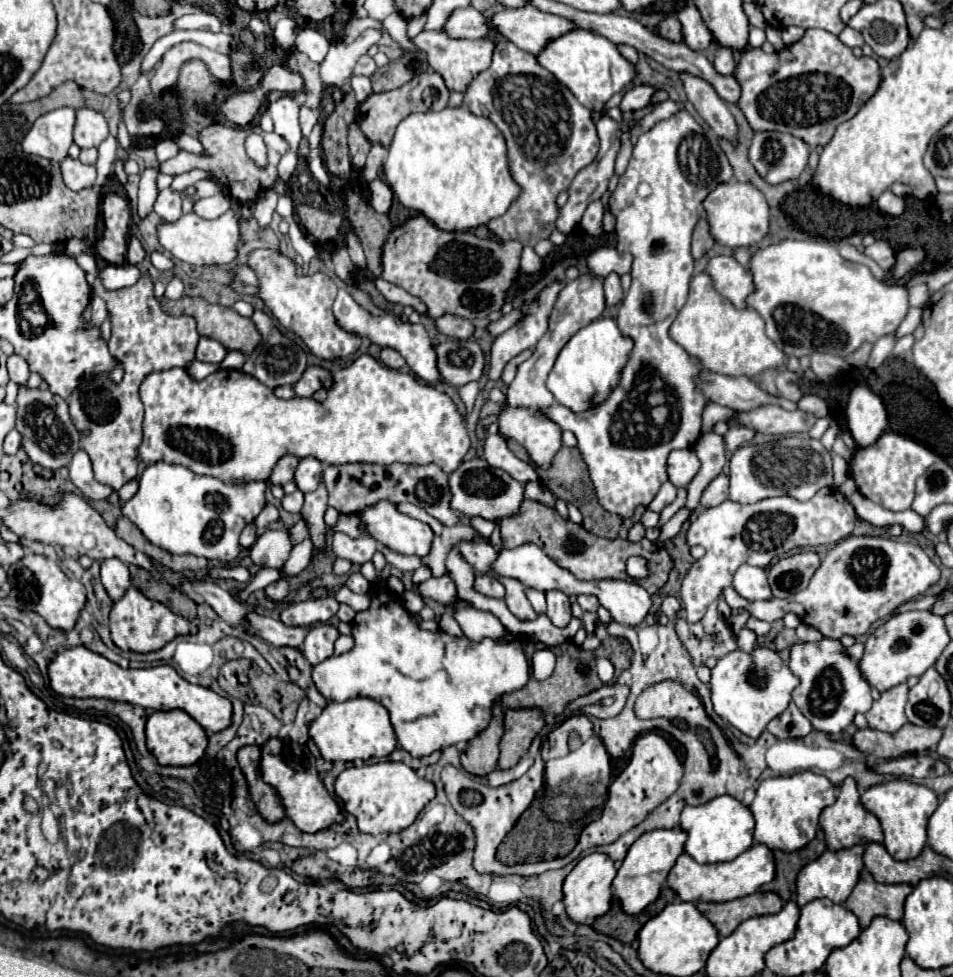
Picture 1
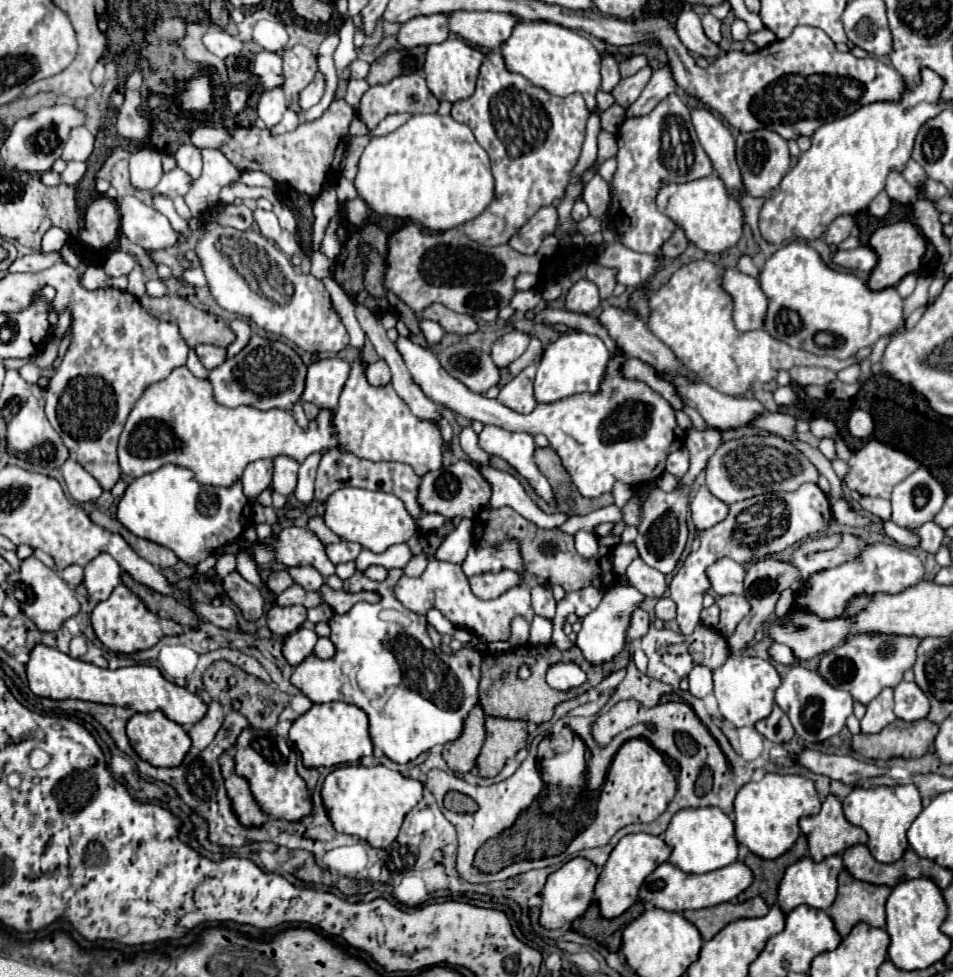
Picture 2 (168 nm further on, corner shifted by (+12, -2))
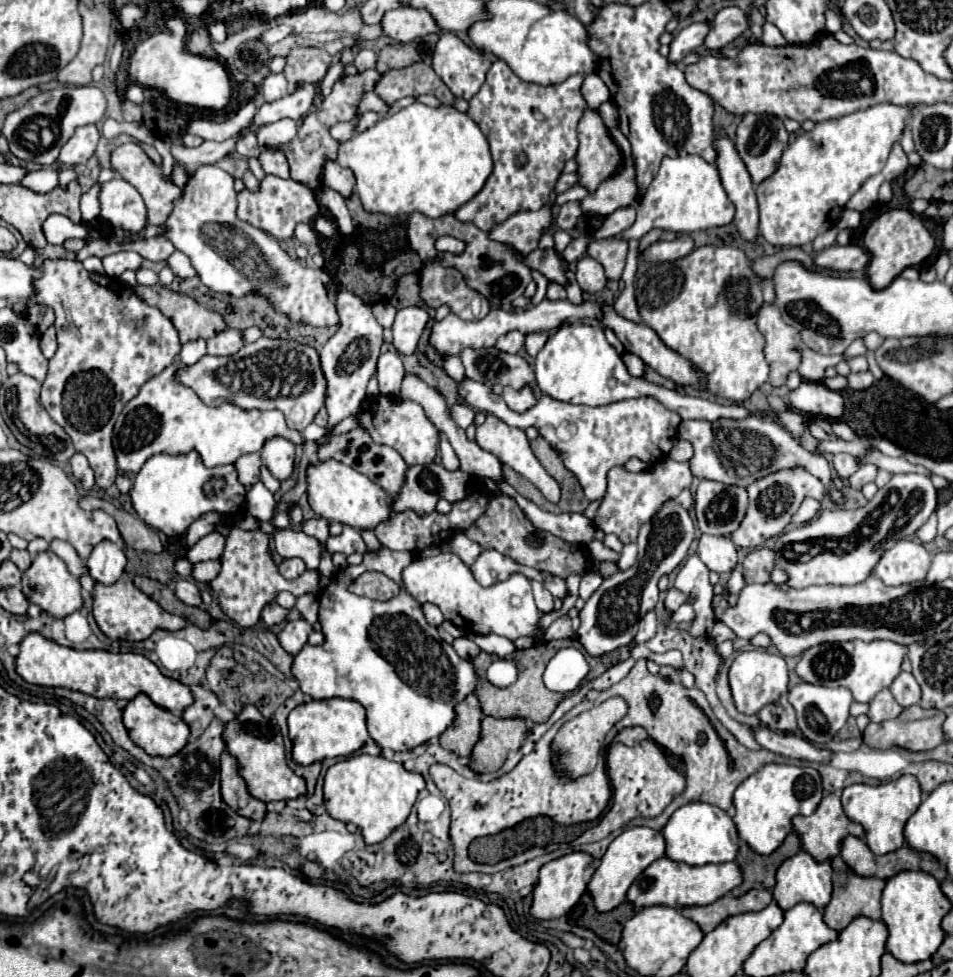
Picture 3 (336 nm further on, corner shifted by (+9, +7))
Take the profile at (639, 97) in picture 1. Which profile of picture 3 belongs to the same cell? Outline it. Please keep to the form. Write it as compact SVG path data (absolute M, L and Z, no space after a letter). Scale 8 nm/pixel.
M597 74L585 76L583 86L581 86L581 94L583 94L583 98L591 110L597 110L603 102L607 102L611 98L609 88L605 86L605 82Z

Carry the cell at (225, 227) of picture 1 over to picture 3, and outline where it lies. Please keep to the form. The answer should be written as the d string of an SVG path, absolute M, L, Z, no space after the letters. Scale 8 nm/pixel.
M113 178L99 184L101 218L123 230L143 230L147 210L141 194L123 178Z

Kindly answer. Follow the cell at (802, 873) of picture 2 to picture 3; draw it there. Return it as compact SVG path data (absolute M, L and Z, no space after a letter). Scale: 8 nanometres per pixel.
M807 852L787 858L777 870L773 900L781 910L809 902L823 910L831 900L831 862L815 862Z

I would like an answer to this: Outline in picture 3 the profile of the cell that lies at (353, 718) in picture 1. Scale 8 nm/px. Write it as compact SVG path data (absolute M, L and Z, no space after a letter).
M331 698L331 700L313 700L291 710L289 718L289 738L293 742L291 760L299 766L309 766L317 760L349 756L357 752L369 738L365 728L365 710L355 700Z

